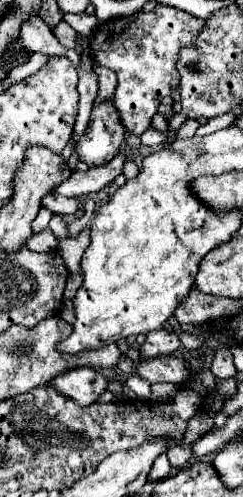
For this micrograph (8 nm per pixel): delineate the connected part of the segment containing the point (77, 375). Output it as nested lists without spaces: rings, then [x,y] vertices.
[[[74,368],[60,378],[54,378],[50,386],[54,386],[60,394],[66,394],[80,406],[94,404],[104,390],[108,390],[108,378],[94,368]]]

